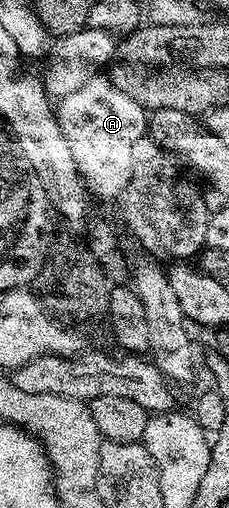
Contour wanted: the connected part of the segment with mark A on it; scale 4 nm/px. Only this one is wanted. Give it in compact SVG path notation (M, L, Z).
M97 76L86 80L82 88L70 92L70 96L59 99L55 107L58 124L61 126L62 136L70 144L74 160L80 171L80 177L88 185L89 191L100 198L112 198L124 193L124 186L130 180L132 171L132 157L134 156L134 144L138 144L140 138L145 137L148 129L149 115L138 104L138 100L130 100L126 92L114 88L114 84L107 76Z

